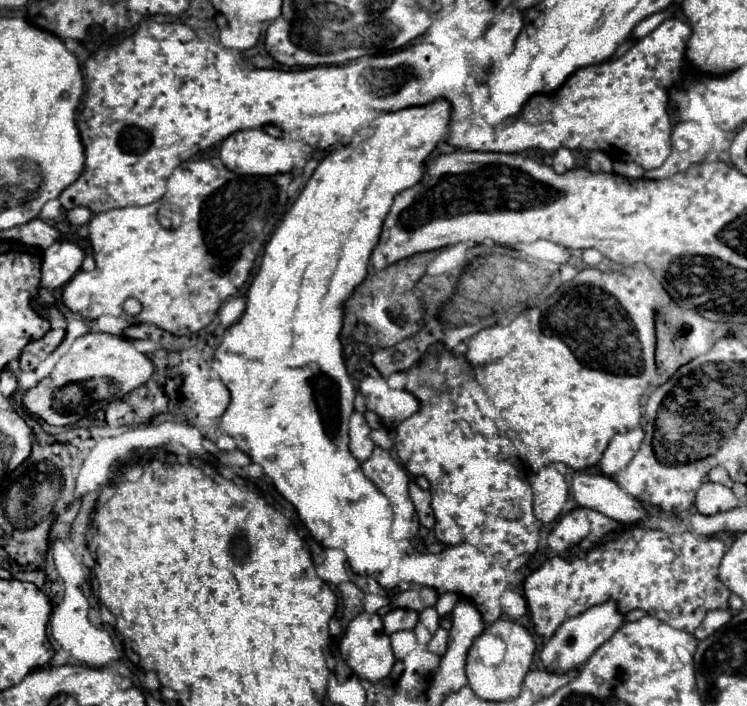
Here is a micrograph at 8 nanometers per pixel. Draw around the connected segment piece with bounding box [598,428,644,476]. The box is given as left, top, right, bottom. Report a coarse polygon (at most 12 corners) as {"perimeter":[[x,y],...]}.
{"perimeter":[[642,428],[616,434],[600,458],[600,472],[614,476],[638,452]]}

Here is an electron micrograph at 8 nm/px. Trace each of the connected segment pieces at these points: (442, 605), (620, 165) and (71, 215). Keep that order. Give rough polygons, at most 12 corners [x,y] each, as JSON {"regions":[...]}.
{"regions":[[[444,594],[436,602],[438,614],[448,614],[458,600],[456,594]],[[616,160],[612,172],[626,178],[642,178],[642,166],[636,162]],[[84,206],[66,212],[72,224],[86,224],[92,212]]]}

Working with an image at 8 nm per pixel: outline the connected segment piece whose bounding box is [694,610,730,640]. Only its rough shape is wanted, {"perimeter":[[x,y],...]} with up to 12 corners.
{"perimeter":[[708,610],[698,640],[710,636],[730,620],[728,610]]}

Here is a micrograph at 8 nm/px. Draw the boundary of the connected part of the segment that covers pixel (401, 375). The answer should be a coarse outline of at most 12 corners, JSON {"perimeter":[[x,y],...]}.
{"perimeter":[[406,372],[382,376],[392,390],[406,392]]}

